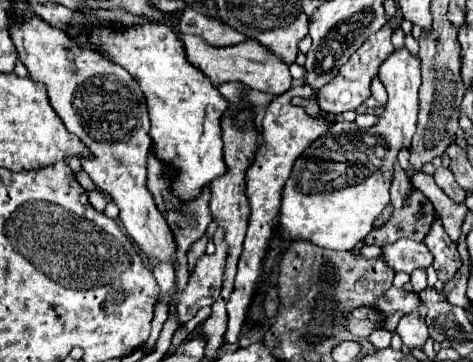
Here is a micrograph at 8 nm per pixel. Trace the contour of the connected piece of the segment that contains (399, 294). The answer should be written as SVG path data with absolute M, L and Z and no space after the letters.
M390 287L382 297L380 301L376 301L372 305L374 311L380 311L384 323L382 323L382 329L394 333L396 331L396 325L400 321L402 315L406 315L408 311L412 311L414 307L418 307L420 303L420 297L418 293L406 293L404 289L398 289L398 287Z

